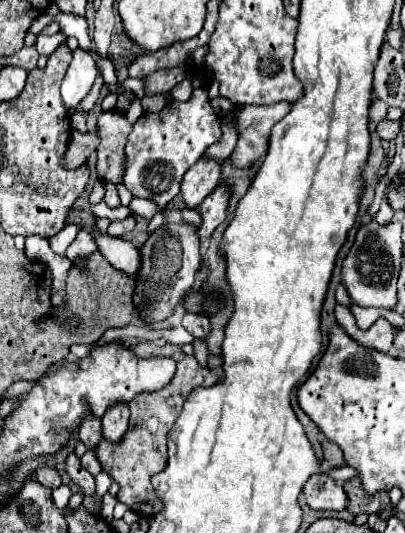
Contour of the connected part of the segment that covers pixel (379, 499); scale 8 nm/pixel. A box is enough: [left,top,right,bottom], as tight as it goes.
[345,480,389,516]

